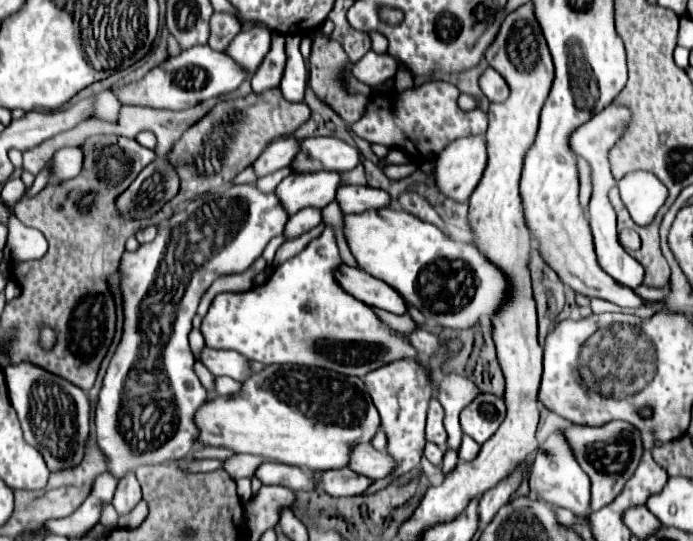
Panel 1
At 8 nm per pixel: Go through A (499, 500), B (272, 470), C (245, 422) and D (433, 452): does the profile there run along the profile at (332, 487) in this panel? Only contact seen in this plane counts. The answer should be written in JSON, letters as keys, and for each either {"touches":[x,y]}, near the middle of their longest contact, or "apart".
{"A":"apart","B":{"touches":[317,482]},"C":{"touches":[333,469]},"D":"apart"}

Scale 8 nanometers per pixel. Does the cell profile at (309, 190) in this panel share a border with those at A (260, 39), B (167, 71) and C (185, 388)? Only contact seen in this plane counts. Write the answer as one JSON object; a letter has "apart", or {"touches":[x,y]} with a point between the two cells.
{"A":"apart","B":"apart","C":{"touches":[281,204]}}

